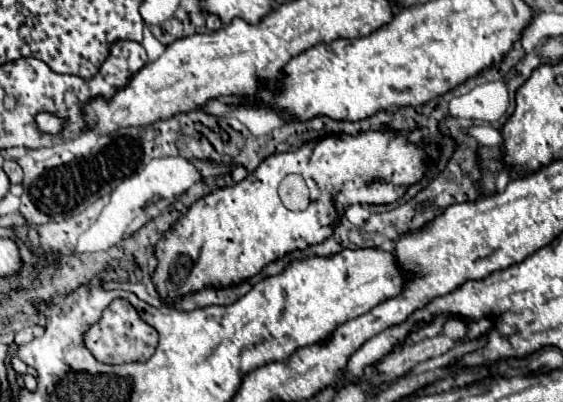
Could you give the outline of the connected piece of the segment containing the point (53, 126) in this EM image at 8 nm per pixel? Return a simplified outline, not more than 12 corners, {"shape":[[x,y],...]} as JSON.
{"shape":[[49,113],[37,115],[37,125],[45,133],[57,133],[63,119]]}

